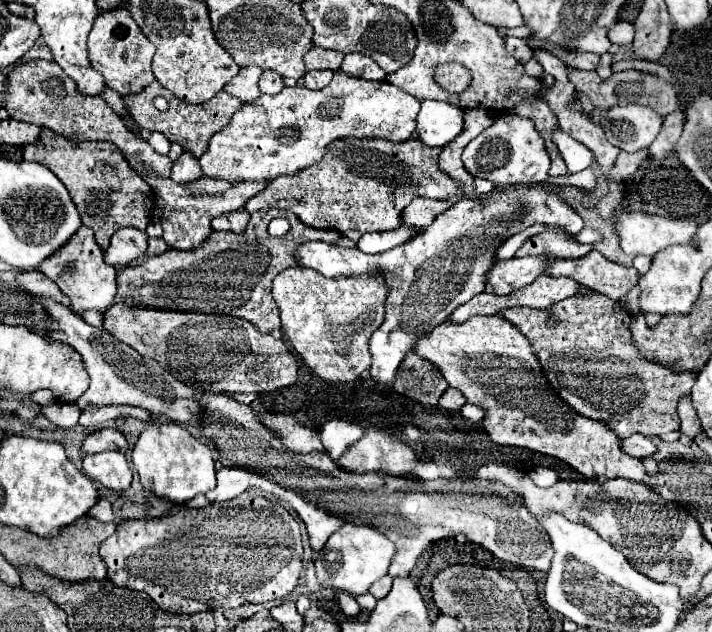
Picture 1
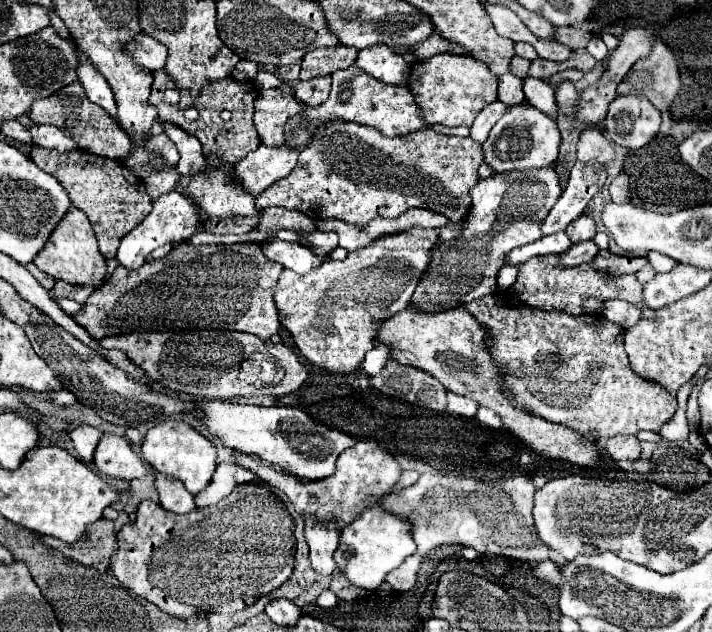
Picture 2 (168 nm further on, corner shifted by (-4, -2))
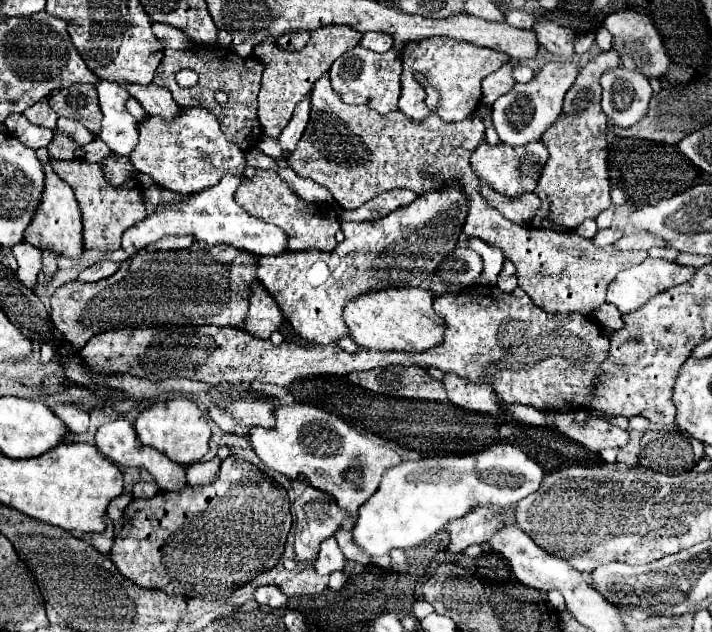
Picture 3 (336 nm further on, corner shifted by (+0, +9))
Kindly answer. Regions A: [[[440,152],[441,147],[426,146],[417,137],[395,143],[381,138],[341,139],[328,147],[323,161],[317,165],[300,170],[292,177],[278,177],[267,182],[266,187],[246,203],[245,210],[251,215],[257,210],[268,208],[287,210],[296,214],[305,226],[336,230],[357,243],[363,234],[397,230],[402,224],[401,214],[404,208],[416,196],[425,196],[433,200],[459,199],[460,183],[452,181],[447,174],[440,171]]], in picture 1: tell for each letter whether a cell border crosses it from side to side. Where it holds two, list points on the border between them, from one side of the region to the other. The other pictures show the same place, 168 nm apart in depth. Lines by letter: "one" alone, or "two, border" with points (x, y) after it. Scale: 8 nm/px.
A: one

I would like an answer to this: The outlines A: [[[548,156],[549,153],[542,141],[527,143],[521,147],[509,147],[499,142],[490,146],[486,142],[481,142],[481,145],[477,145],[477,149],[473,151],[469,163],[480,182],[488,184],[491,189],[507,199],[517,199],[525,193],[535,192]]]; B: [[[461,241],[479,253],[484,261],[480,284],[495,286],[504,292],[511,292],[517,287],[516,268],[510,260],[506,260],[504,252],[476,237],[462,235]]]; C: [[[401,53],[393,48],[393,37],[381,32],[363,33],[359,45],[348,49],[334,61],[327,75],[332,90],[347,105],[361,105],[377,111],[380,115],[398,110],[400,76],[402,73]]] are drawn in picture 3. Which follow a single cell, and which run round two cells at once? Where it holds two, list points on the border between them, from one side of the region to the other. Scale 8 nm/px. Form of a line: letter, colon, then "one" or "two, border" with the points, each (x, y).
A: one
B: two, border (507, 260), (497, 275), (495, 286)
C: two, border (359, 45), (370, 48), (375, 52), (384, 52), (392, 48)

